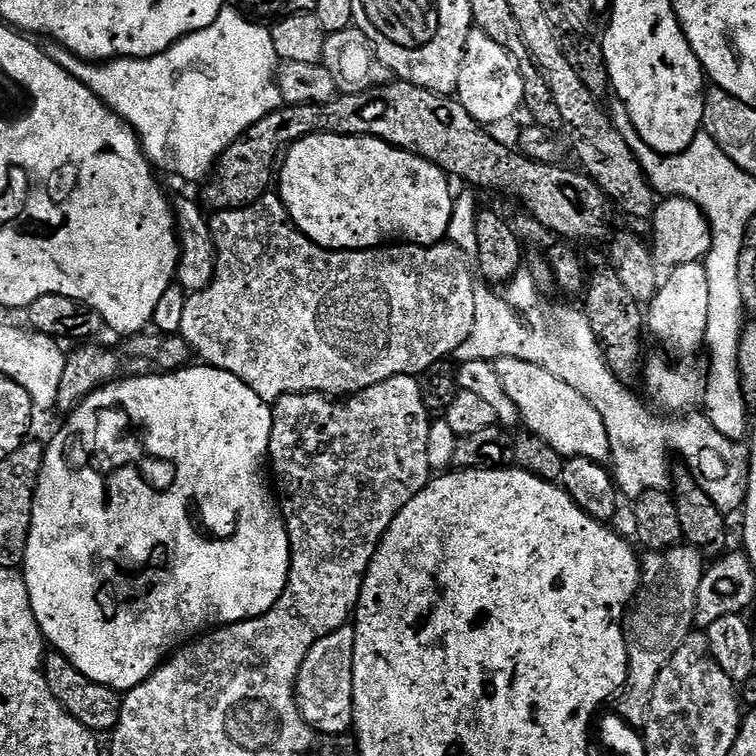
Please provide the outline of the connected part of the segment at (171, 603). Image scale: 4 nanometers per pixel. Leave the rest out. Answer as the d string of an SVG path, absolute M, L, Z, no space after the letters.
M189 366L180 369L179 372L166 372L163 374L152 374L156 376L128 376L117 378L111 384L104 384L92 392L82 403L72 412L67 413L64 425L56 432L56 437L47 441L44 450L44 465L40 475L40 484L36 487L36 505L32 511L32 521L30 522L30 538L26 542L26 558L22 565L22 575L28 593L30 594L30 606L34 610L34 618L40 627L40 633L44 635L45 641L55 651L61 652L69 662L86 678L94 682L102 682L106 686L115 688L117 692L127 693L129 688L138 686L147 676L155 672L164 663L169 654L175 653L181 646L197 639L201 634L209 630L215 630L225 624L237 624L243 620L255 620L256 617L266 614L278 602L278 598L284 593L284 587L288 581L288 571L292 565L292 551L290 550L290 538L288 528L284 525L284 514L281 505L278 503L277 493L266 475L266 461L268 460L268 447L270 446L270 434L272 433L272 408L269 401L262 399L246 382L242 382L234 374L230 374L221 368L211 366Z

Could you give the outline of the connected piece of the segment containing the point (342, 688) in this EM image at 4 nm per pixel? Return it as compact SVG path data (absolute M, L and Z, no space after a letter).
M345 626L326 634L314 646L302 662L296 679L296 705L302 718L315 732L327 736L342 736L353 731L354 710L354 654L356 653L356 629Z

